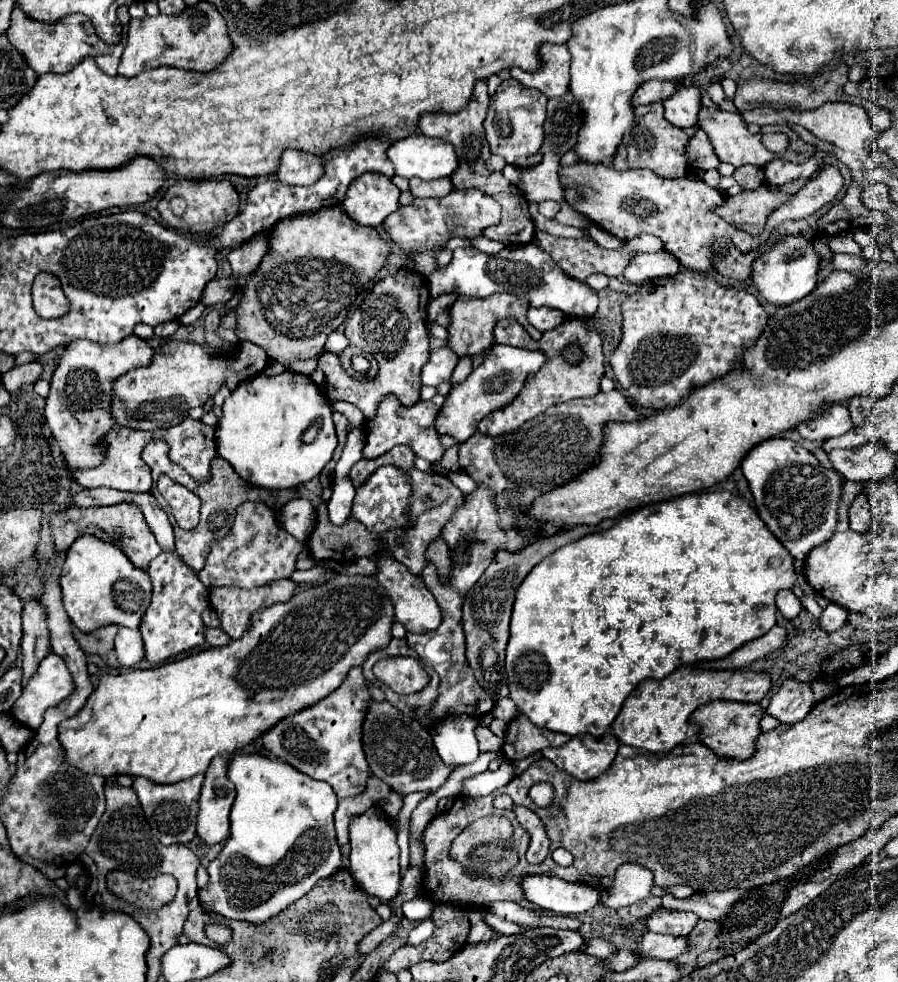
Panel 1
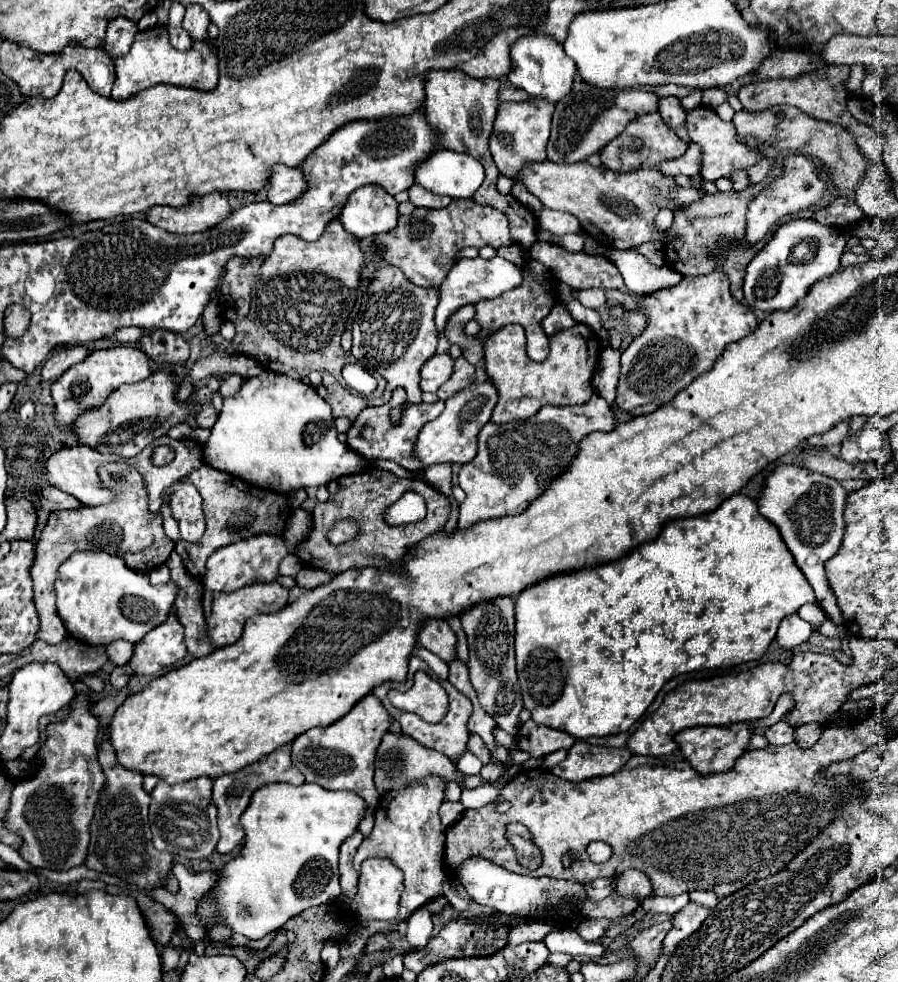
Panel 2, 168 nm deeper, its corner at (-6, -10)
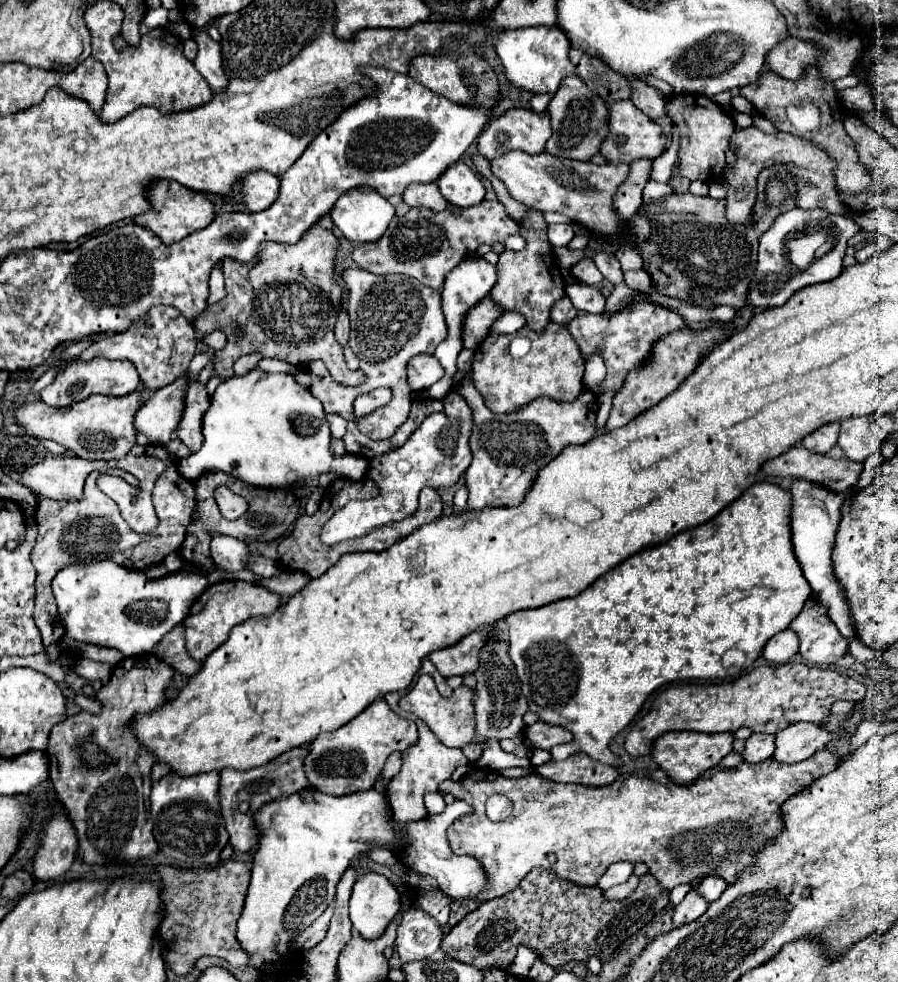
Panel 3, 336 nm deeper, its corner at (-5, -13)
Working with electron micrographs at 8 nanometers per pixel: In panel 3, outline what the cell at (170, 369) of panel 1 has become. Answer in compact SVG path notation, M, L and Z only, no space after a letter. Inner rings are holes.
M134 391L126 397L92 395L60 409L42 401L24 403L20 409L16 409L14 417L16 425L20 427L20 435L56 441L82 459L122 459L136 445L136 429L132 421L140 405L140 393Z

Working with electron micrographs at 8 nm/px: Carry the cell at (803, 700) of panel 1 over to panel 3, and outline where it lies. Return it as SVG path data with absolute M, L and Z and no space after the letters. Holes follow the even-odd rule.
M752 733L752 737L746 739L746 745L744 745L744 751L740 753L742 755L742 761L744 763L760 763L760 761L766 761L772 757L776 745L774 745L774 735L766 735L766 733Z

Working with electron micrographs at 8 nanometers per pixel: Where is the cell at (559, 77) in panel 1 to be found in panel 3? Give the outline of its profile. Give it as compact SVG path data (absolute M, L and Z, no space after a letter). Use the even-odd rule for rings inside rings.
M524 27L500 31L494 39L496 55L500 57L506 77L512 85L534 93L556 93L560 81L574 73L574 65L568 59L570 41L558 27Z

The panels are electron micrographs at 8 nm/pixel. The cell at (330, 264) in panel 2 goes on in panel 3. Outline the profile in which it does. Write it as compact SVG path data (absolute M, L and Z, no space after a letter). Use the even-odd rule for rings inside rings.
M312 225L294 245L264 241L260 245L258 259L250 263L238 263L234 259L222 261L226 297L210 305L192 323L202 335L208 335L216 329L226 335L226 345L212 355L214 371L222 379L232 377L232 365L236 359L248 353L260 353L264 357L276 357L292 365L320 359L326 363L336 383L360 385L364 381L362 371L350 371L346 367L342 347L338 347L338 341L334 339L336 317L342 309L342 287L332 279L336 251L338 239L334 233L322 229L320 225ZM234 323L240 323L244 331L236 339L232 339Z

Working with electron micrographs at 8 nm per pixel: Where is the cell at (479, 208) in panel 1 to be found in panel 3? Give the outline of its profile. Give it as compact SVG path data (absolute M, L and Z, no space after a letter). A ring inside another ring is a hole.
M482 201L480 205L460 209L448 205L446 211L432 211L424 207L410 209L404 217L396 217L390 223L390 229L374 243L356 245L352 259L358 267L374 273L404 273L420 283L435 290L441 290L445 277L470 253L482 243L494 245L504 243L508 235L518 233L518 223L506 213L506 207L500 201Z

